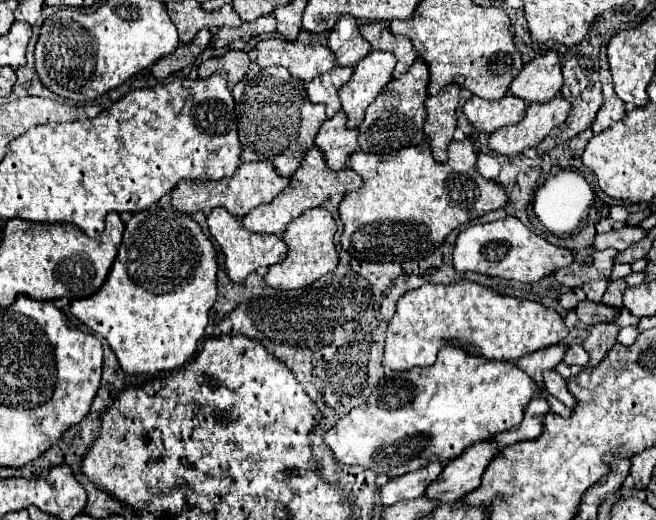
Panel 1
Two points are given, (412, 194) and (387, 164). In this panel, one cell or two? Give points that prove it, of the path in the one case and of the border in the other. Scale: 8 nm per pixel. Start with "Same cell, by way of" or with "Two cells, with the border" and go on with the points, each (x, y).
Same cell, by way of (394, 183)

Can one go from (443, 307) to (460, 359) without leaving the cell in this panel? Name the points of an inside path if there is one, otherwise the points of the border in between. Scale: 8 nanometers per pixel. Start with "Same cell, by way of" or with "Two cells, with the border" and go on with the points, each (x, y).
Two cells, with the border (438, 355), (438, 352), (445, 345), (458, 345), (480, 357)

